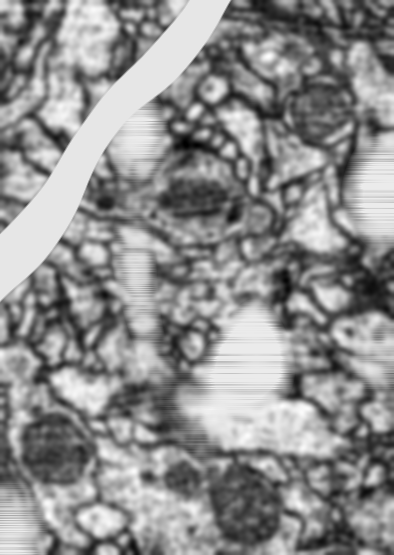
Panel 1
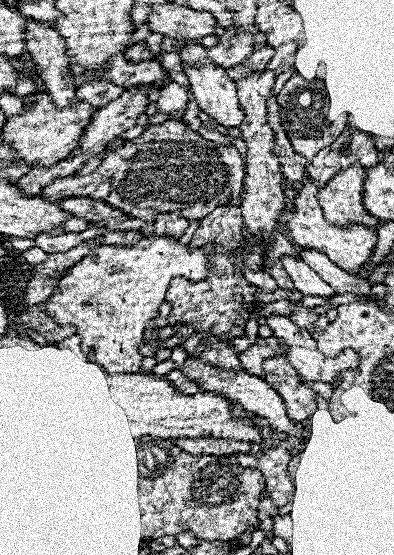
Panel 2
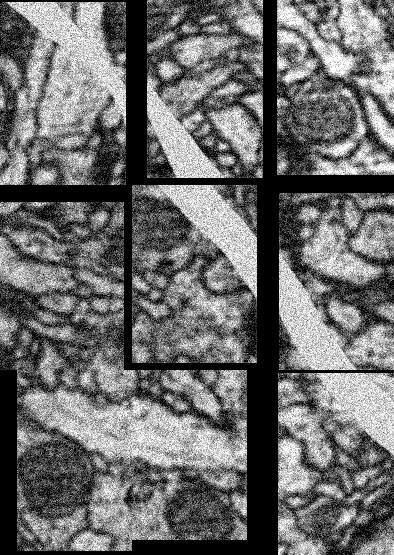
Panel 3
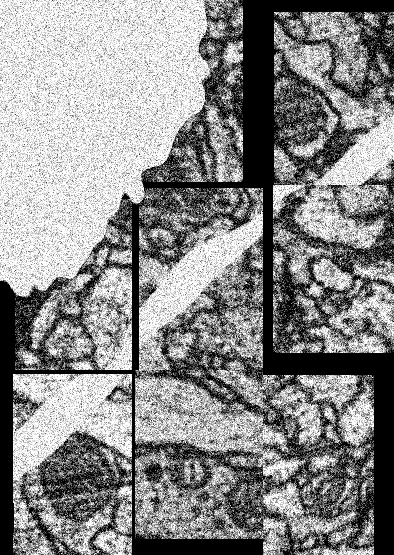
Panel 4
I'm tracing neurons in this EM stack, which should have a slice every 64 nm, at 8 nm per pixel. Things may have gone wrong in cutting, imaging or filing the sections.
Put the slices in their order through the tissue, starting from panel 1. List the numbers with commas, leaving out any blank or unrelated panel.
1, 3, 4, 2

